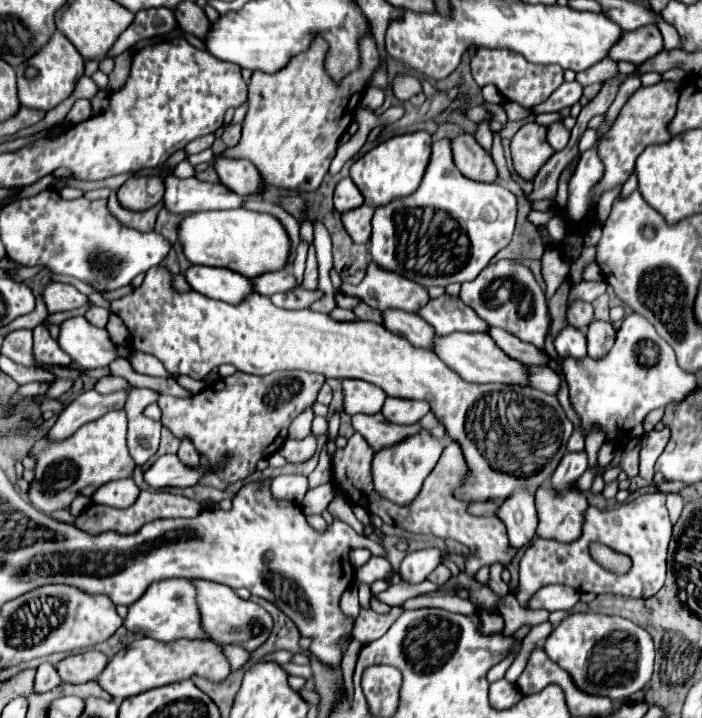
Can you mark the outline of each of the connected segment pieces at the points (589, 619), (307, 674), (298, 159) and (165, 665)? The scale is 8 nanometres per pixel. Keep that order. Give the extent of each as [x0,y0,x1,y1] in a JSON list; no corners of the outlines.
[[546,614,654,700],[281,663,312,679],[218,40,380,192],[98,638,230,700]]

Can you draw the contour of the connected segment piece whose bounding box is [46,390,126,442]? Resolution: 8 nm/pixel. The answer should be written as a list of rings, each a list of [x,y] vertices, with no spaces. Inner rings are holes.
[[[88,390],[82,392],[72,404],[68,404],[62,414],[56,418],[54,426],[48,430],[46,438],[60,442],[70,438],[82,424],[96,420],[100,416],[104,416],[110,410],[118,410],[124,408],[126,402],[126,394],[124,392],[114,392],[114,394],[98,394],[96,390]]]

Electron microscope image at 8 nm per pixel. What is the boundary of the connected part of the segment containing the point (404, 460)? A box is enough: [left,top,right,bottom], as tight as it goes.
[372,428,444,506]

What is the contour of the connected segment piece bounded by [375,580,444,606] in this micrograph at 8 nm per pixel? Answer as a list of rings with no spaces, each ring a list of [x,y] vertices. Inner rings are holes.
[[[425,580],[420,584],[411,585],[405,582],[401,582],[397,585],[392,585],[385,591],[375,595],[380,601],[387,603],[389,606],[396,606],[407,599],[423,594],[441,591],[441,585]]]

